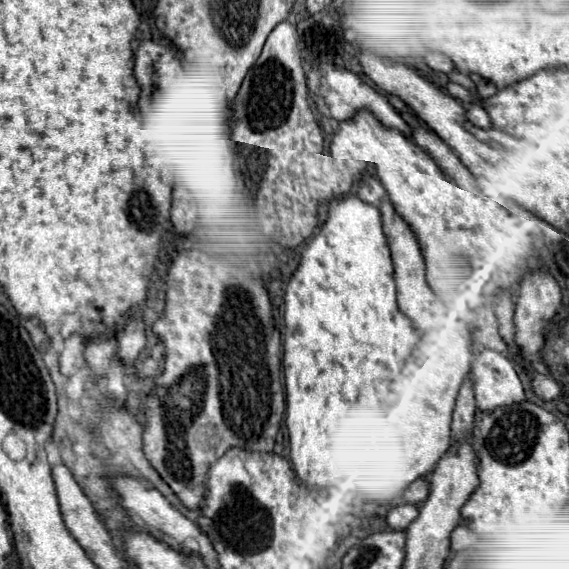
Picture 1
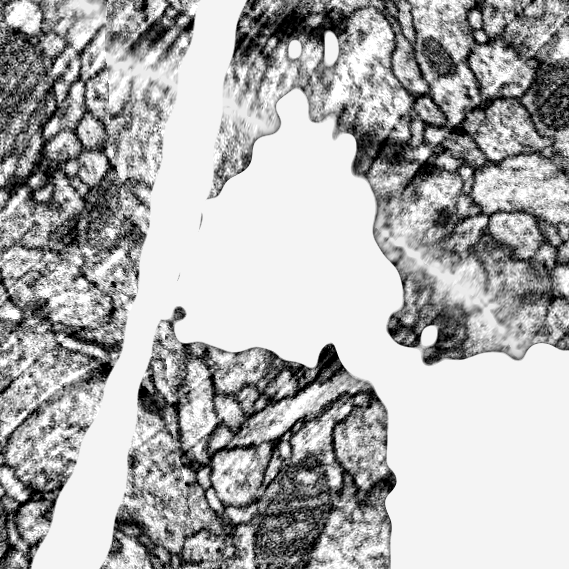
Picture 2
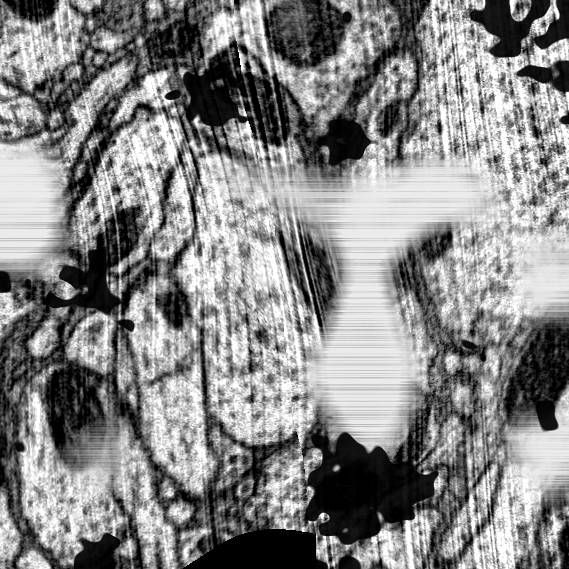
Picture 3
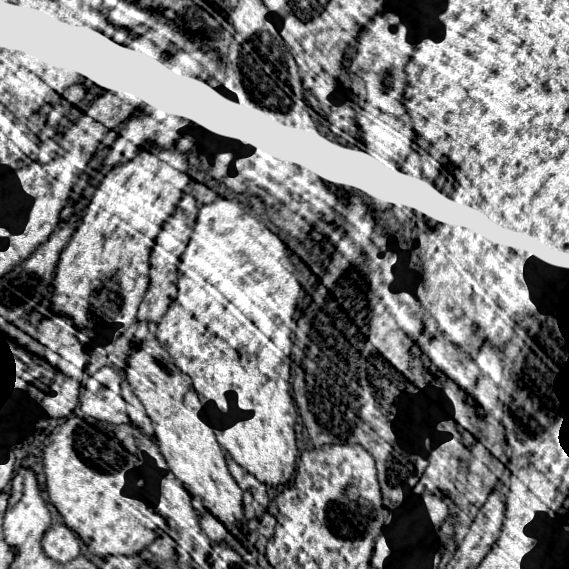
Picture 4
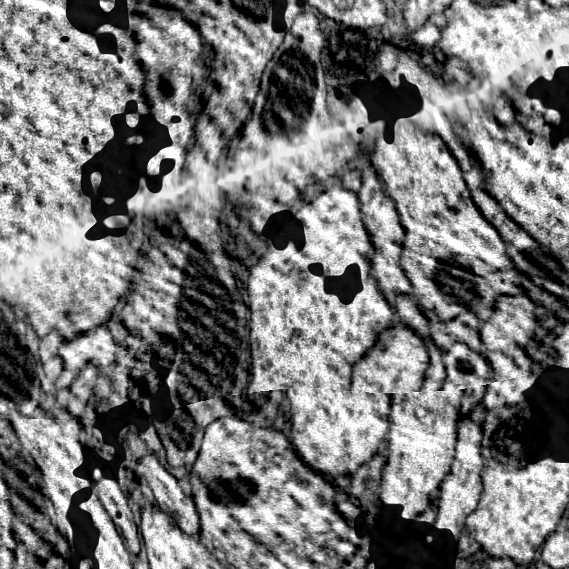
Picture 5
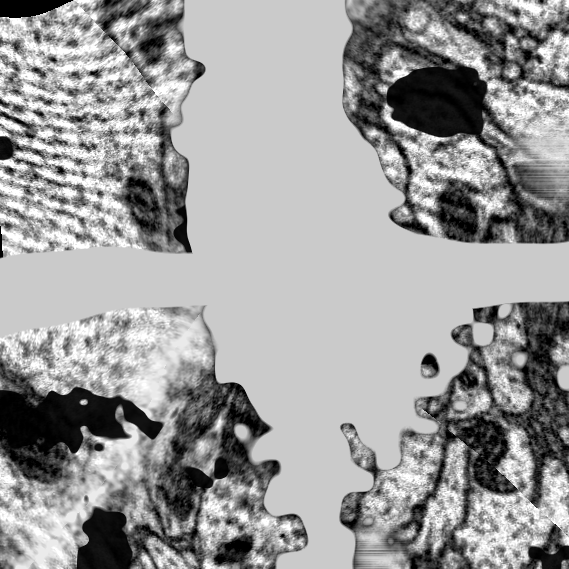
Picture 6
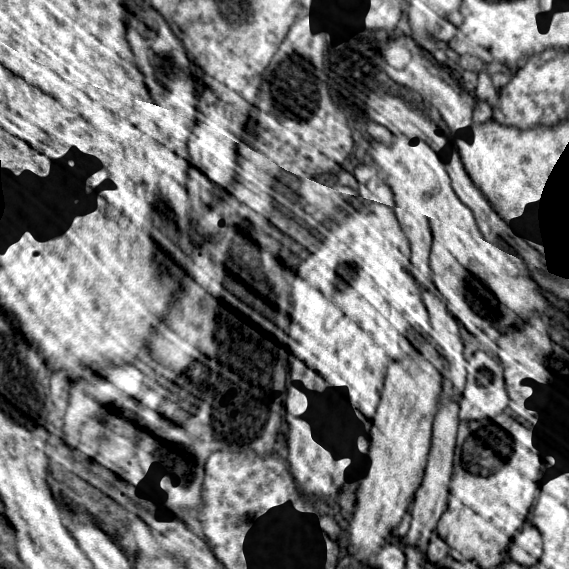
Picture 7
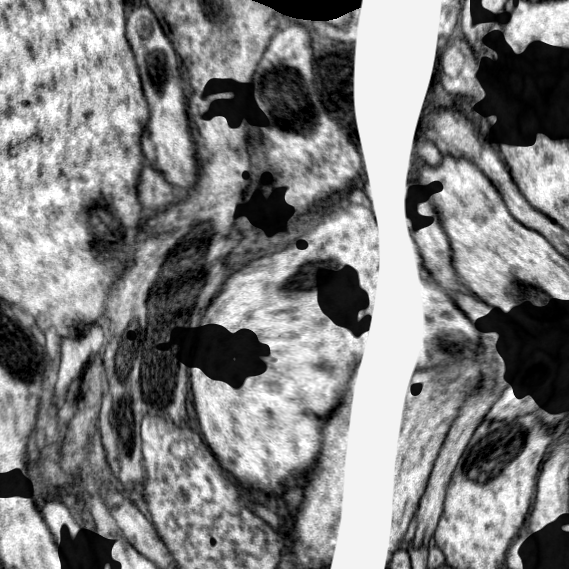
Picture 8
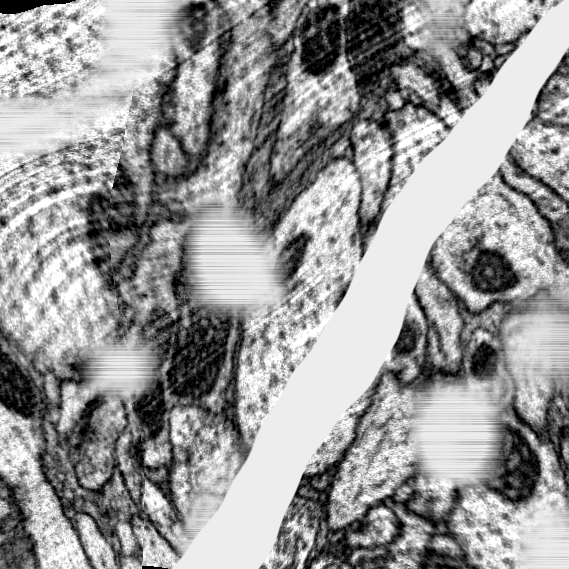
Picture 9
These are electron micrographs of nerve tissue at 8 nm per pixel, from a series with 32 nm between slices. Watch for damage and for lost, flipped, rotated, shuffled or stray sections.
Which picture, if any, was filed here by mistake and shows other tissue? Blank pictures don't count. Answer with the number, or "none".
2

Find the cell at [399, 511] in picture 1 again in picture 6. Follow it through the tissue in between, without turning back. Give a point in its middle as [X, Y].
[407, 534]

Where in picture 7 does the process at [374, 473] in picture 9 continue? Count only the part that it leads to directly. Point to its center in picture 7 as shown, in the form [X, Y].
[401, 435]

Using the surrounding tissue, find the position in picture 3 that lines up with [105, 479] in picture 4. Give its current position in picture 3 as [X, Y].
[78, 476]

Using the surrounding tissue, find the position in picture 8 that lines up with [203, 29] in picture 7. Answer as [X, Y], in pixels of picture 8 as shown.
[188, 30]

